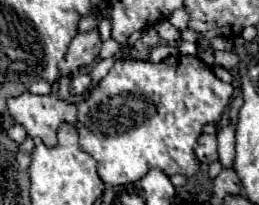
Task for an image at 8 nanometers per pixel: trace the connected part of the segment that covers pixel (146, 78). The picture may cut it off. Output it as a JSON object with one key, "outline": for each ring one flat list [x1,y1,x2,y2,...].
{"outline":[[178,54,168,56,158,64,146,60,120,60,112,66,108,76,100,80,98,88,78,104,76,130,80,148,96,160,98,176,108,188,138,182,152,168,162,170,166,176,182,174,190,178,200,170,200,160,194,150,202,136,202,128,206,124,216,124,222,118,224,108,232,98,232,90,232,84,222,82,198,56]]}

